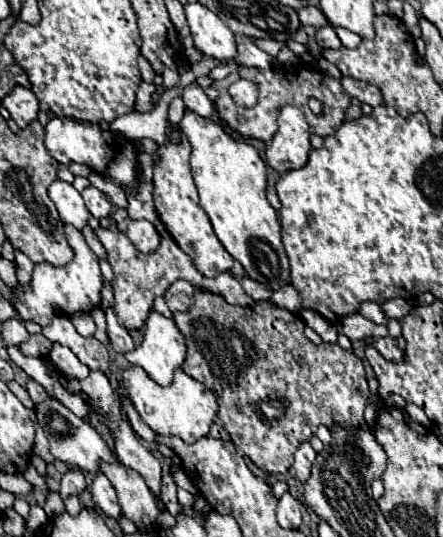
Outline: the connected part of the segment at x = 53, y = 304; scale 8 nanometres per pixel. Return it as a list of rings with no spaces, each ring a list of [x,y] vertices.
[[[65,225],[65,235],[71,247],[75,247],[75,257],[69,265],[65,267],[53,267],[49,263],[39,263],[33,269],[33,279],[31,279],[31,289],[25,293],[23,287],[17,287],[17,313],[19,319],[29,319],[39,323],[41,327],[49,325],[51,319],[61,311],[63,315],[71,315],[75,311],[91,311],[99,307],[101,303],[101,287],[103,287],[103,275],[99,269],[99,257],[89,249],[85,237],[81,231],[77,231],[71,225]]]

